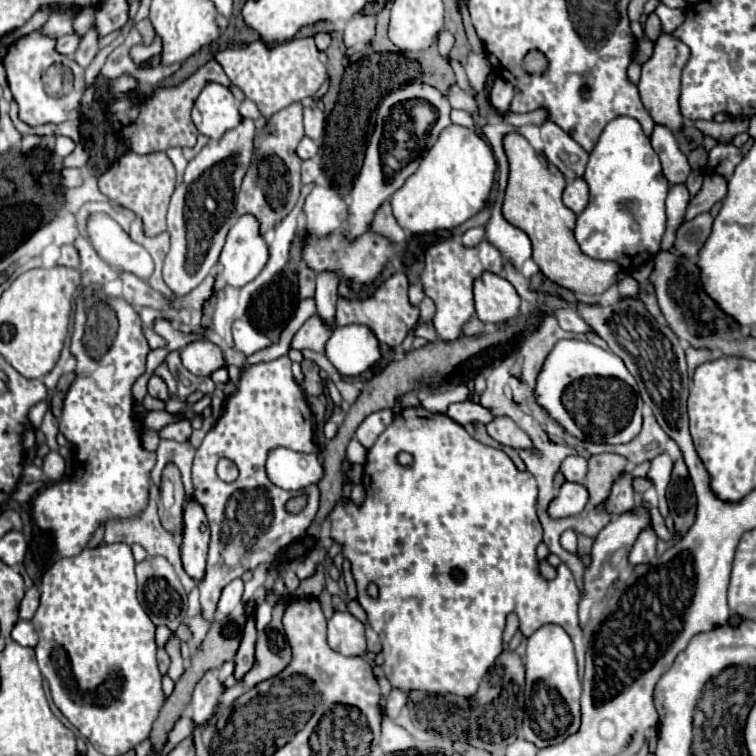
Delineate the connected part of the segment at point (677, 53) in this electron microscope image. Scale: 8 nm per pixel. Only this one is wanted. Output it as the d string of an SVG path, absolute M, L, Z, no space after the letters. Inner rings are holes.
M661 32L659 38L655 40L653 56L641 66L641 80L637 84L641 102L645 110L651 114L651 118L657 124L673 128L675 132L683 126L683 118L679 114L679 86L681 86L681 70L687 64L689 56L691 56L691 50L679 38L675 38L673 34Z

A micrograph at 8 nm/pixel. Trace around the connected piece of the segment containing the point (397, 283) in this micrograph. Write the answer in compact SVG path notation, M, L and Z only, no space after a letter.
M403 272L393 274L389 280L385 280L381 286L375 288L371 298L365 300L341 300L337 302L337 326L345 326L345 324L365 324L371 326L371 330L375 330L377 338L395 348L403 342L403 338L407 336L407 332L417 324L419 320L419 310L413 308L407 300L407 276Z

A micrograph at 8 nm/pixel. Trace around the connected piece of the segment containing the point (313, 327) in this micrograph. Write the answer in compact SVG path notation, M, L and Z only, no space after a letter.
M311 316L295 334L293 342L291 342L291 348L297 348L297 350L303 350L303 348L309 348L309 350L315 350L315 352L323 352L323 346L327 342L327 338L331 336L331 330L327 330L321 322L319 322L319 316Z

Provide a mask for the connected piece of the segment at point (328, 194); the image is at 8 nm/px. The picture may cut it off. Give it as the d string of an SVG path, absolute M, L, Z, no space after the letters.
M315 186L305 200L307 232L311 236L327 236L343 226L347 220L347 204L335 188Z

